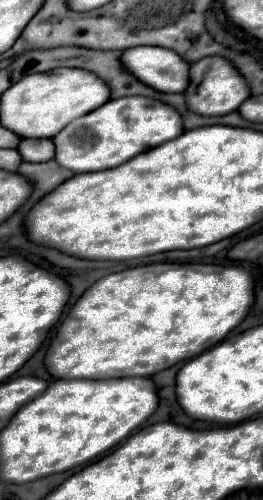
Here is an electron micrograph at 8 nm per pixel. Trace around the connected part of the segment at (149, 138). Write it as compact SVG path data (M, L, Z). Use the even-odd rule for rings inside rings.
M125 96L73 120L55 136L55 160L73 172L95 172L121 166L141 152L157 148L185 132L183 116L177 108L147 96Z

